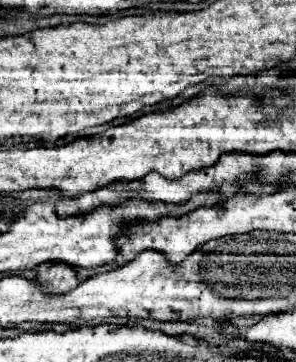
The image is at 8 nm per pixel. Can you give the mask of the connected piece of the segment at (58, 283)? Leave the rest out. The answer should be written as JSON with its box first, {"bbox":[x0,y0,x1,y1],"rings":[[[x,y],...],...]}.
{"bbox":[36,264,78,294],"rings":[[[40,264],[36,268],[36,284],[46,294],[66,294],[78,286],[76,272],[66,264]]]}

